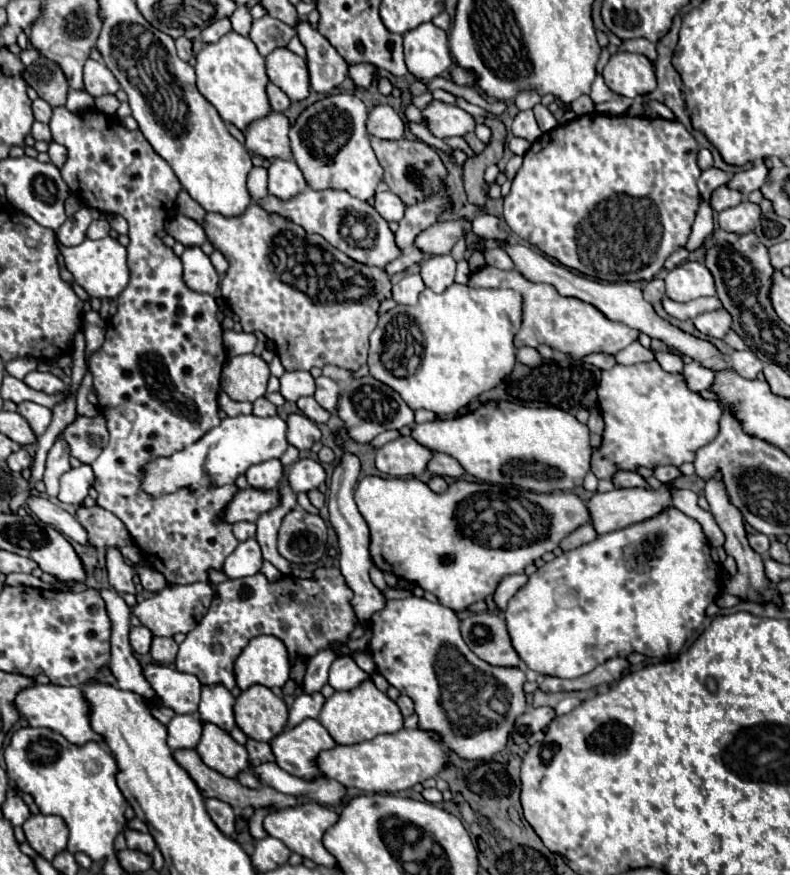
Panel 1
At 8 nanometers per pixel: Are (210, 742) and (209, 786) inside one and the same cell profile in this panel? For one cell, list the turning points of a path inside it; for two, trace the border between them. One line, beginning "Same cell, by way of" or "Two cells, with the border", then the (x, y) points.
Two cells, with the border (197, 750), (197, 753), (199, 753), (207, 767), (214, 769), (225, 777), (229, 777), (229, 779), (237, 780)

